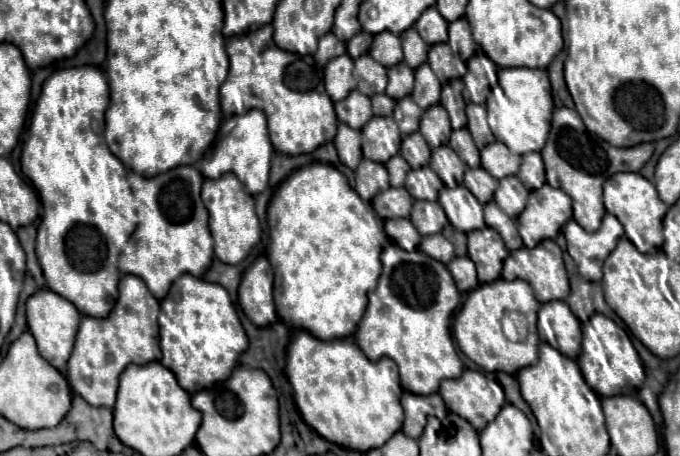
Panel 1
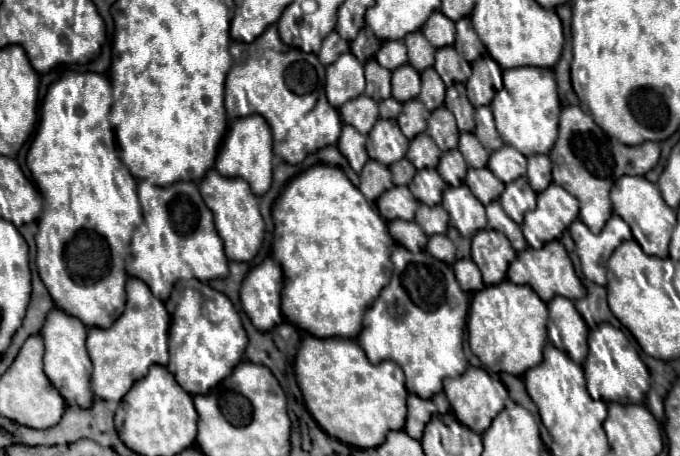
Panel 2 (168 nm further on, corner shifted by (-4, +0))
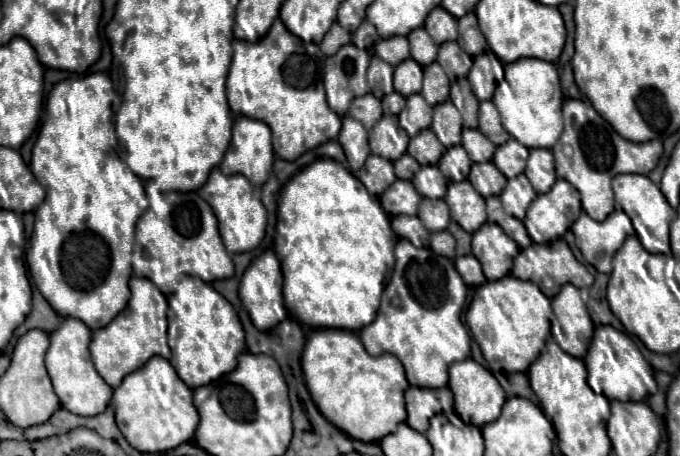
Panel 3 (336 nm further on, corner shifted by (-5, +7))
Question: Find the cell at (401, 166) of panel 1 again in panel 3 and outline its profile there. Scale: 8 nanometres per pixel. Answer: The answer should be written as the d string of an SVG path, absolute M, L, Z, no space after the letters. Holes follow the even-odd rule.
M403 154L399 160L393 162L395 166L395 176L401 178L401 180L411 180L415 172L419 172L419 162L415 158L411 158L409 154Z

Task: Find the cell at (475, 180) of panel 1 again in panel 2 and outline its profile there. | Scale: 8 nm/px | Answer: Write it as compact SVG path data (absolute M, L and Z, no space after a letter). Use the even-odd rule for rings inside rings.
M470 167L466 175L466 185L484 205L488 205L490 201L496 201L504 191L504 183L488 167L482 167L482 169Z

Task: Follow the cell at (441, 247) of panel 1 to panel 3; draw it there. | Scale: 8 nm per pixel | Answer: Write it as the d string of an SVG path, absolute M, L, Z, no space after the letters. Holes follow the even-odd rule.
M447 230L433 232L431 234L431 250L439 256L453 258L455 256L455 238Z

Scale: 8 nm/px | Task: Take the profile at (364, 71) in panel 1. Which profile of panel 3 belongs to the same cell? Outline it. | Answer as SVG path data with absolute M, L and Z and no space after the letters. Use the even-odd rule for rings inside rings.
M373 56L367 70L367 84L371 88L371 94L377 98L391 94L393 92L393 66Z

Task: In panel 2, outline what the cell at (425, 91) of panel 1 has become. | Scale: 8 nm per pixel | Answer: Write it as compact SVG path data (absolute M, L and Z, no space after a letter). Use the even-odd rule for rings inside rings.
M430 67L430 69L422 71L420 77L422 77L422 91L420 91L418 99L426 105L428 111L434 111L434 109L442 107L444 105L446 87L444 87L440 75Z

